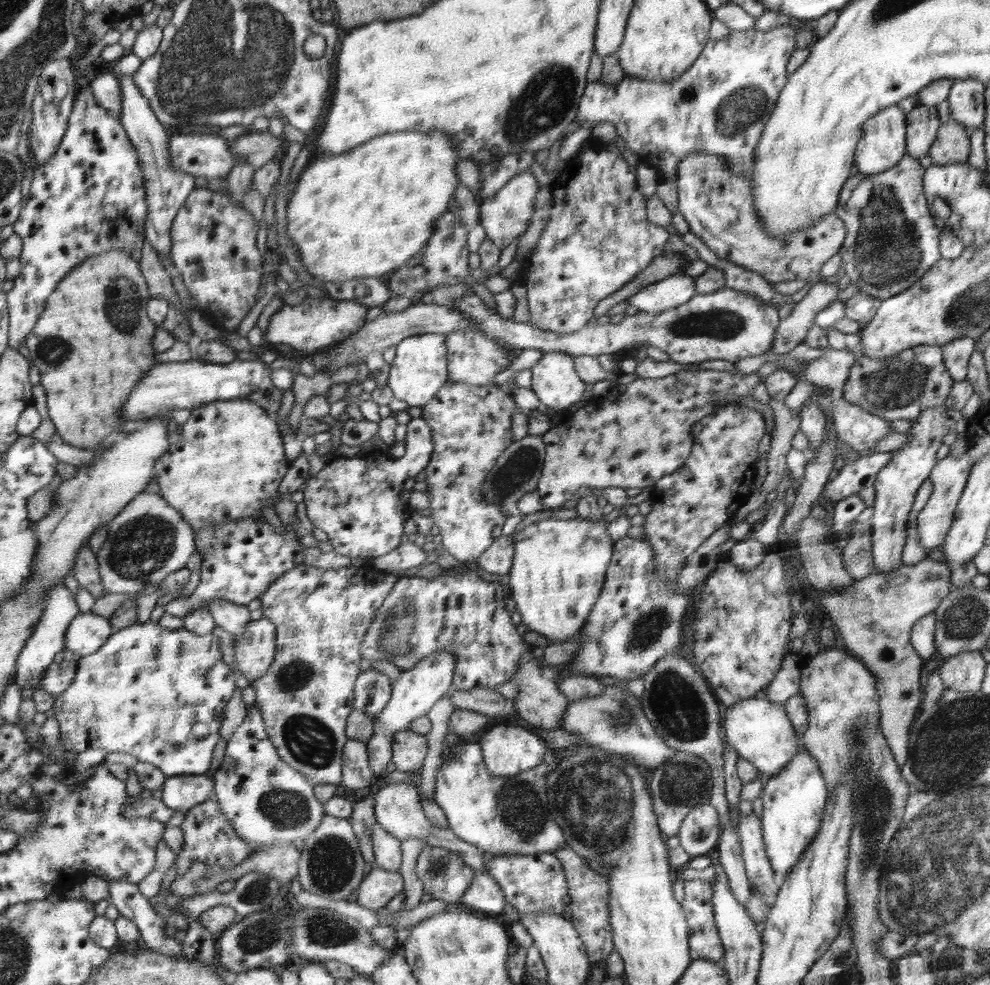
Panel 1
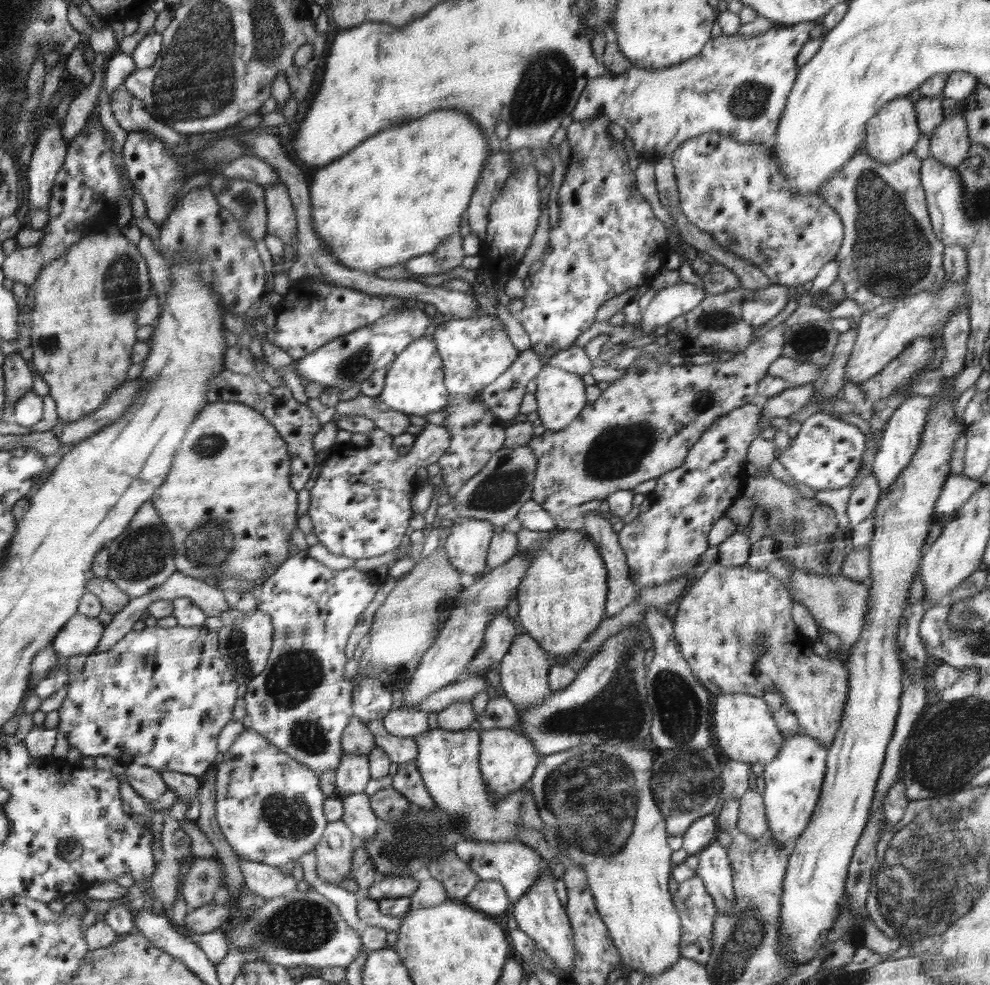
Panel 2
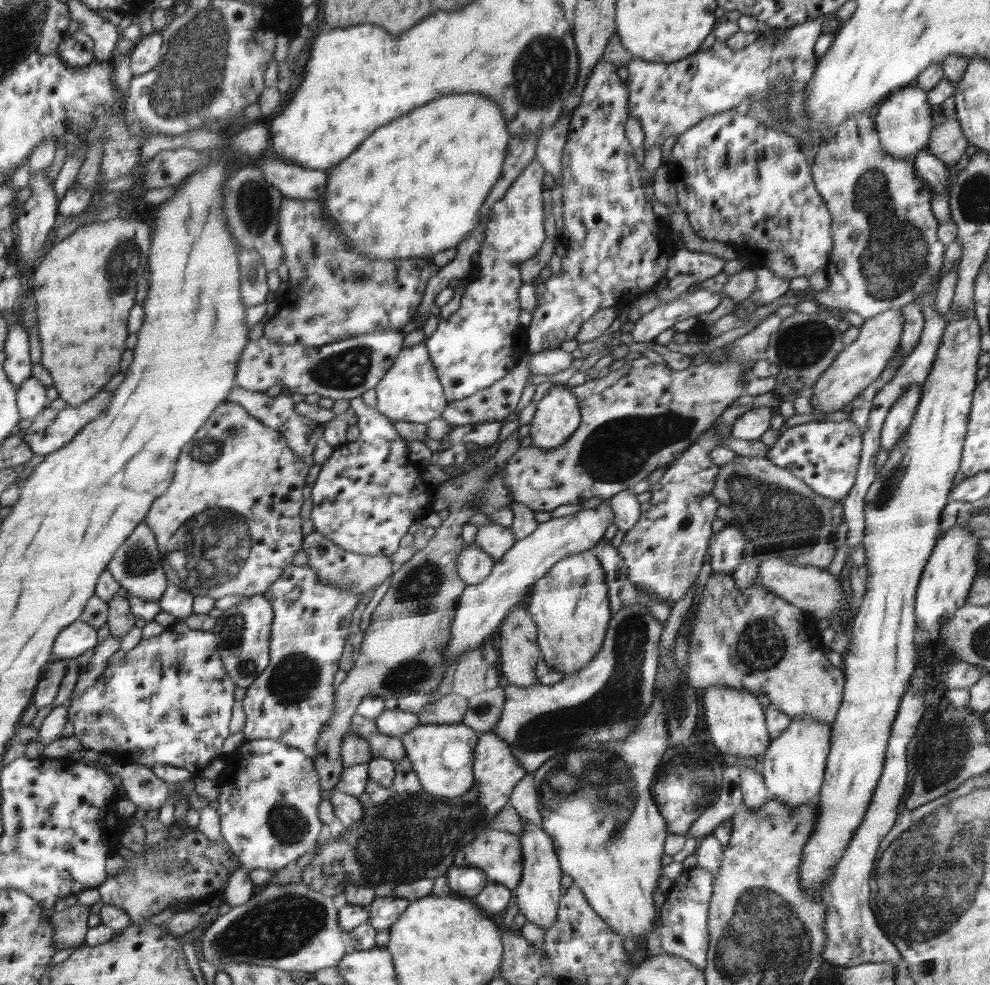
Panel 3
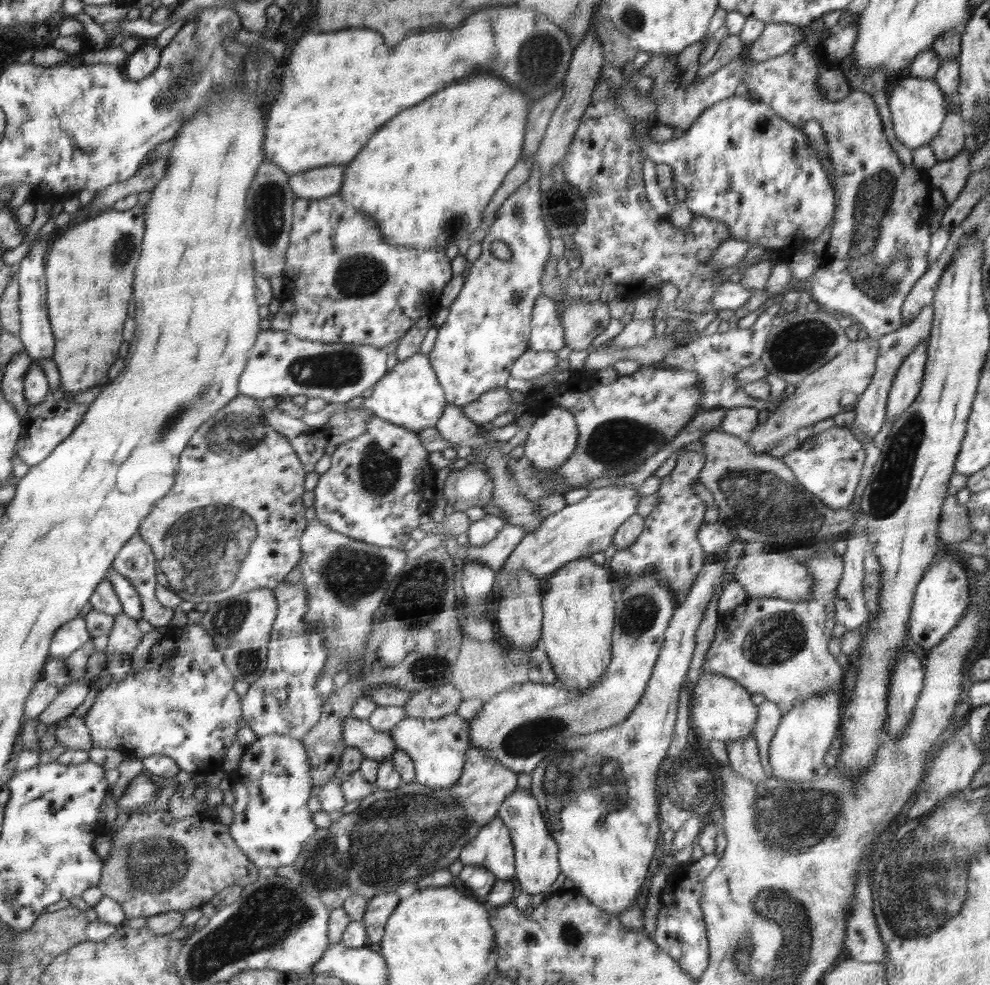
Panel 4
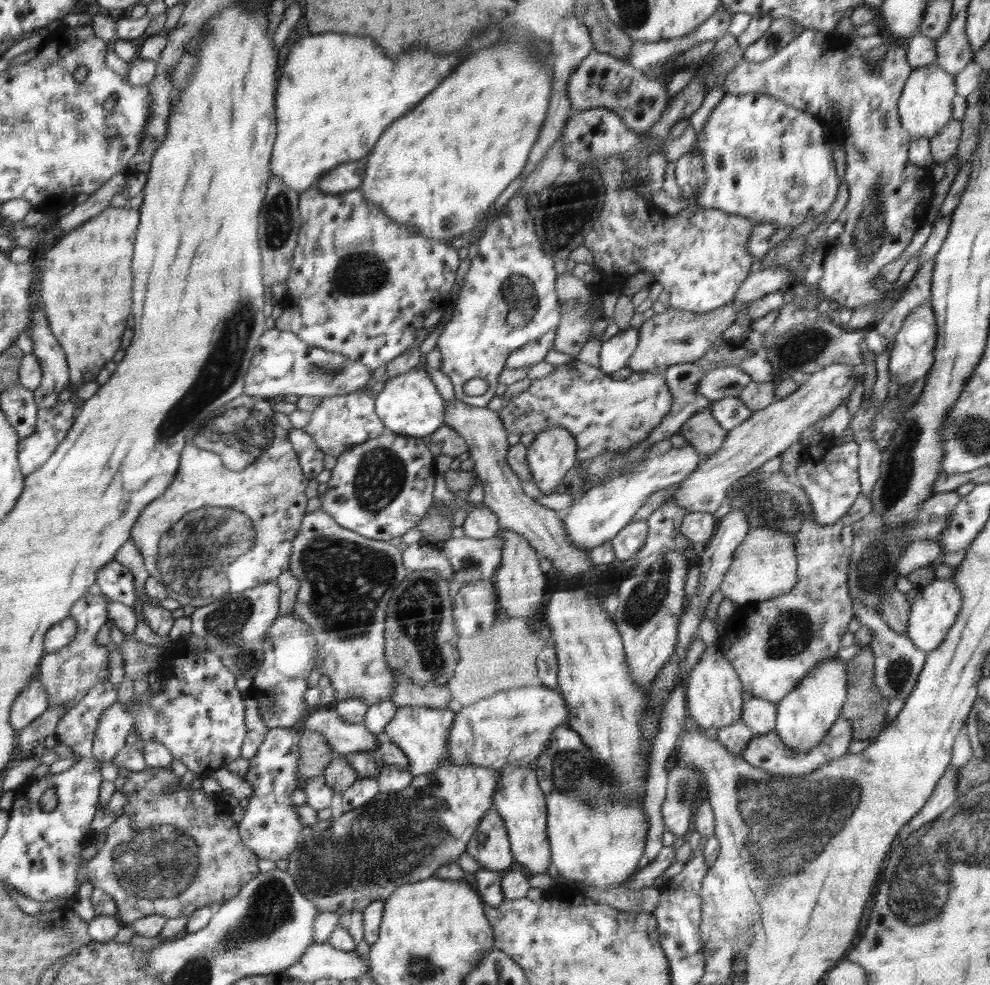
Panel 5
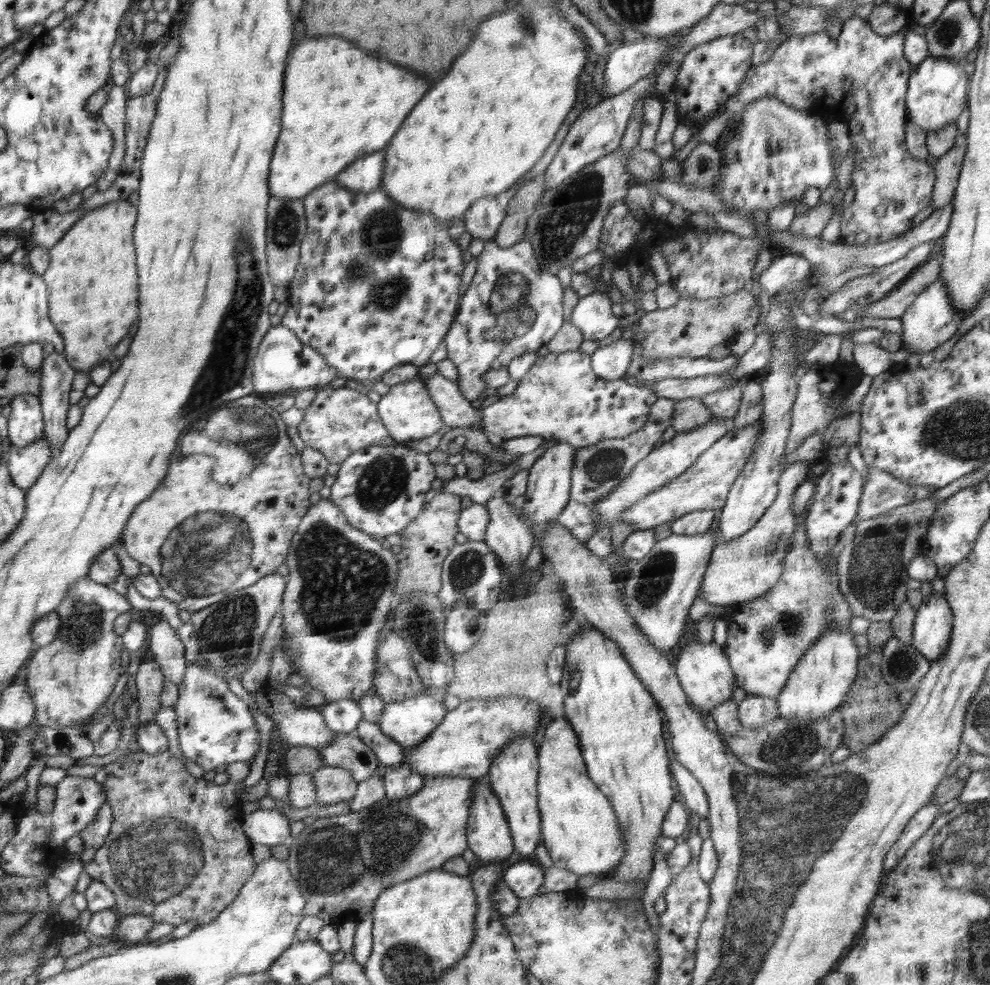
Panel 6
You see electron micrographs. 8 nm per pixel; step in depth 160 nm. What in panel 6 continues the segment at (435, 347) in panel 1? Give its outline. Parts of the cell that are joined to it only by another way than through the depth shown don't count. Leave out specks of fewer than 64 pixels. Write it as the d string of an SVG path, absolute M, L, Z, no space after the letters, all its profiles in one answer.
M418 376L391 386L389 392L381 396L379 400L379 413L391 437L400 443L428 438L432 434L436 434L443 426L439 407L435 405L423 379Z

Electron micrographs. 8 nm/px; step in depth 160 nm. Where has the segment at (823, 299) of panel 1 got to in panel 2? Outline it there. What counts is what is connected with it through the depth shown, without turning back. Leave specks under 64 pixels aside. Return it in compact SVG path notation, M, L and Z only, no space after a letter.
M782 324L773 327L762 337L758 337L754 342L749 343L742 352L736 353L735 357L730 361L718 361L702 365L683 364L674 367L668 363L656 362L654 356L651 357L648 354L639 356L636 358L636 363L632 363L626 368L627 373L622 378L610 382L610 385L602 391L602 395L596 401L587 404L576 421L572 421L570 425L562 430L557 430L556 432L545 431L543 434L529 440L527 446L537 458L531 499L539 502L544 507L544 510L547 510L550 514L560 514L564 510L568 510L571 506L579 506L585 502L590 502L590 500L605 499L609 494L617 490L634 489L638 484L642 484L646 480L652 480L652 478L657 479L669 470L674 470L676 467L682 466L692 446L698 442L697 440L702 436L702 433L717 418L723 417L731 410L752 403L752 400L756 398L758 383L767 375L767 368L777 358L781 357L781 350L784 346L783 334L786 329L787 327Z

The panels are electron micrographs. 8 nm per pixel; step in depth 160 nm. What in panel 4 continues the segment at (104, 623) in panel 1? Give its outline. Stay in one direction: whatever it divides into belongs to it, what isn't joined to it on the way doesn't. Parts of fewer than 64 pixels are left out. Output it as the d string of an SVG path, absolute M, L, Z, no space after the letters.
M84 616L73 618L52 637L52 659L71 657L76 650L82 648L89 640L91 640L91 633L87 629L86 618Z

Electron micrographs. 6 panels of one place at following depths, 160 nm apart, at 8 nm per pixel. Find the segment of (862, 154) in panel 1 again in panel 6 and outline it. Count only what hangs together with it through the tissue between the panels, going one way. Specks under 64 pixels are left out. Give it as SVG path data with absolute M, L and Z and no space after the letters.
M928 56L912 69L905 96L909 122L927 132L955 123L967 106L964 94L969 80L963 66L964 61L954 62L951 59Z

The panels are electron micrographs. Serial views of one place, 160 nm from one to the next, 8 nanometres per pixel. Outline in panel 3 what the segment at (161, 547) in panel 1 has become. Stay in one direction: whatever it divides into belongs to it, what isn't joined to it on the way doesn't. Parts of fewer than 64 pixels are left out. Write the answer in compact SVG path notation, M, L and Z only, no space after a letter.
M142 522L132 532L131 536L120 545L119 550L111 558L107 569L121 588L129 594L147 601L159 601L170 583L167 578L167 568L163 566L163 561L164 558L159 550L158 539L155 537L154 531Z

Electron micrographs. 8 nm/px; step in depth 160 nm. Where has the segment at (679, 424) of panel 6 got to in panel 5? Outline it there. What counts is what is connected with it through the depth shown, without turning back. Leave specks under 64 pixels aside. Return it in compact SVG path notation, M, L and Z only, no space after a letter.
M705 408L693 414L680 428L679 433L696 449L696 453L701 457L699 462L702 463L706 457L720 450L727 430L724 430L711 411Z

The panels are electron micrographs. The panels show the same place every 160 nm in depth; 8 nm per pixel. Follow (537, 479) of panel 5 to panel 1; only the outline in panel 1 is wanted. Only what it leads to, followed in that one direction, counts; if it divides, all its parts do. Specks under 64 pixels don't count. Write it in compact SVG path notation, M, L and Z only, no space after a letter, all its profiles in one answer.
M562 351L544 352L531 368L532 386L538 403L546 404L551 415L561 414L580 401L586 383L575 369L573 355Z

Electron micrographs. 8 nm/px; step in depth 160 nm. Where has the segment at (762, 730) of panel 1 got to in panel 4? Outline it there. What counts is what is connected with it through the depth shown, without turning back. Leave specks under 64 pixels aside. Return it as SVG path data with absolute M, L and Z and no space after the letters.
M704 673L698 678L696 687L690 688L690 724L699 729L703 739L740 740L751 736L756 725L756 706L750 699L751 694L738 682L724 675Z

